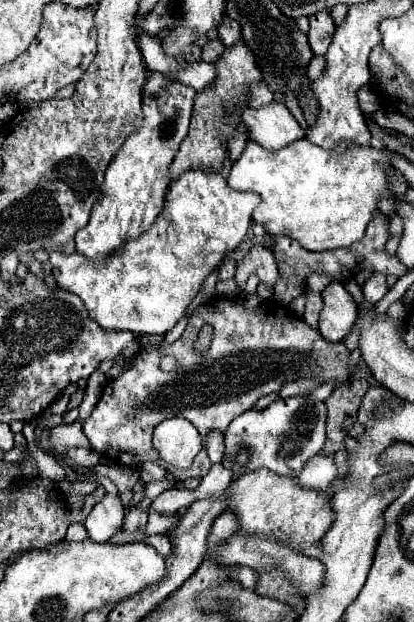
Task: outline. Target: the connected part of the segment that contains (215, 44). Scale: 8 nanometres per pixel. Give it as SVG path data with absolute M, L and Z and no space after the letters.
M216 38L216 40L210 40L210 42L202 48L202 60L204 60L204 62L216 62L222 52L224 52L224 44L222 44L218 38Z

